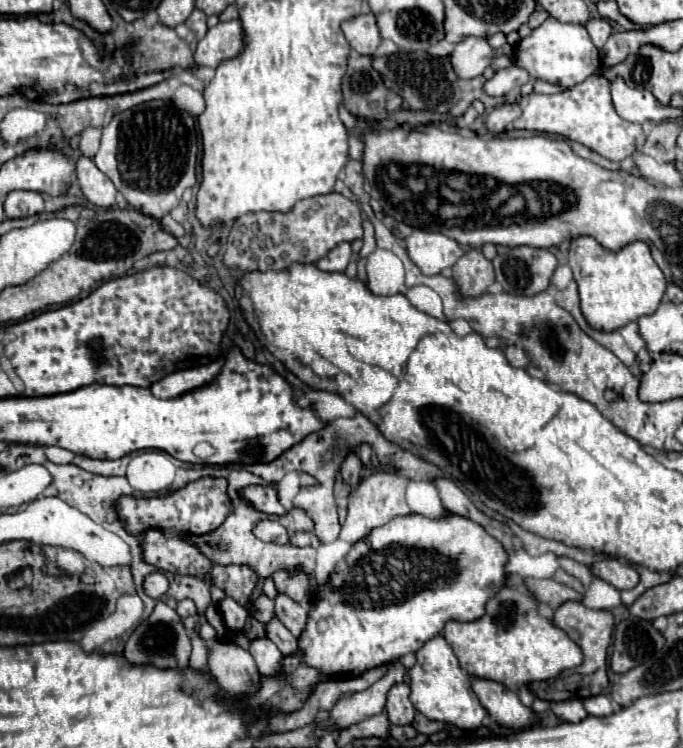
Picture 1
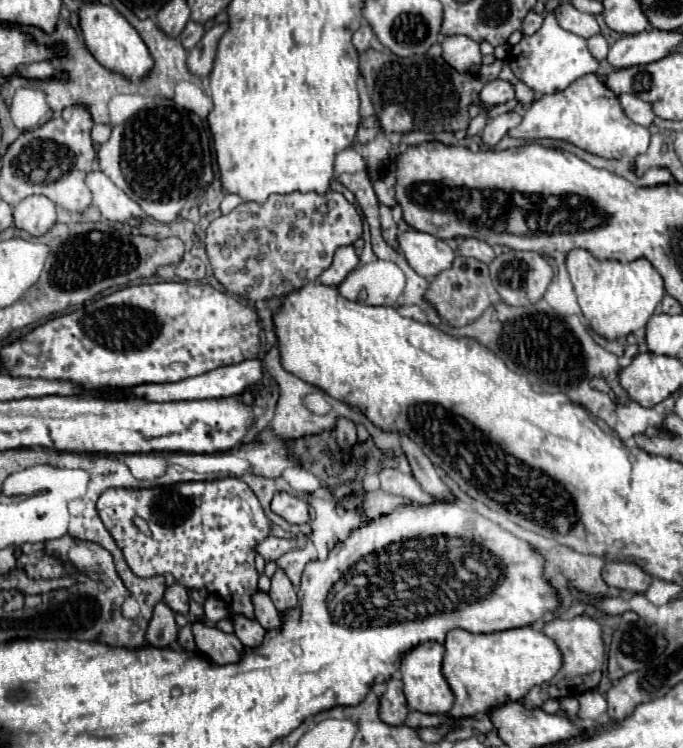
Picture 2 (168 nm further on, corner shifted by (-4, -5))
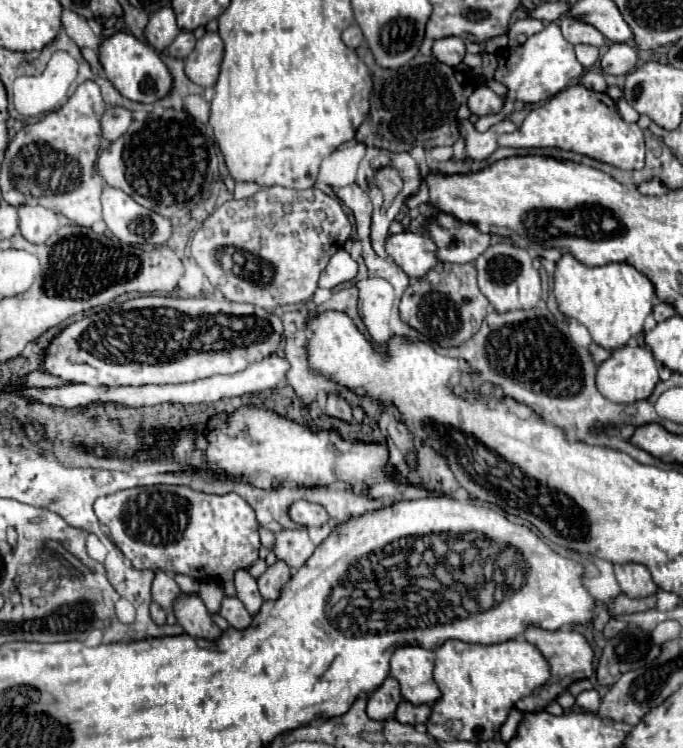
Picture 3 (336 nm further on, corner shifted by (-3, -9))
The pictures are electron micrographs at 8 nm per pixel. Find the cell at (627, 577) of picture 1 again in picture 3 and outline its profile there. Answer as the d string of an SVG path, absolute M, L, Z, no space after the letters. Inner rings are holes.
M625 563L625 565L615 565L615 577L619 581L621 591L635 599L635 597L649 597L659 591L655 585L649 569L641 563Z

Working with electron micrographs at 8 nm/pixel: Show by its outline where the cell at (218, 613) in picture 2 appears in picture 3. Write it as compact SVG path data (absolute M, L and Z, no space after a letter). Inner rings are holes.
M201 583L199 597L207 605L209 613L217 613L221 607L221 599L223 599L223 587L219 587L219 583Z

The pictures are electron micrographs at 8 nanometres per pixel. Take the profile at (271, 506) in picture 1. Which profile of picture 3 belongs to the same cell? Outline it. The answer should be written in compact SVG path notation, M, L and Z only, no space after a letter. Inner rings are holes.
M307 501L293 503L291 509L289 509L289 515L301 527L321 527L321 525L325 525L329 521L329 515L321 505L307 503Z

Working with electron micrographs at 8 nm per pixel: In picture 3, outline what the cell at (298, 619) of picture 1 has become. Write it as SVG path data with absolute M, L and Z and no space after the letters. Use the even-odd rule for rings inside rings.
M277 561L275 565L267 567L267 571L257 579L259 593L263 599L277 599L281 587L291 579L291 567L287 563Z

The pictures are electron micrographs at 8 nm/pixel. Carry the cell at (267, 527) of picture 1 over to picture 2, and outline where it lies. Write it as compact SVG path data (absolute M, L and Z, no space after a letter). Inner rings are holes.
M226 477L202 483L174 483L150 489L108 489L98 499L98 515L106 529L112 533L116 545L124 551L126 563L138 577L152 575L172 575L186 589L208 589L208 593L218 595L232 613L254 617L252 595L258 591L258 571L254 567L254 547L270 535L272 523L264 515L254 491L238 477ZM134 517L146 519L150 533L142 533L134 525Z

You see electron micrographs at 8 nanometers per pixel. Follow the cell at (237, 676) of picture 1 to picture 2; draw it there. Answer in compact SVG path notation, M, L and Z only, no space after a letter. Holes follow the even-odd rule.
M204 623L192 625L196 647L202 655L206 655L216 665L240 663L244 655L244 645L236 639L236 635L222 633L216 627L208 627Z

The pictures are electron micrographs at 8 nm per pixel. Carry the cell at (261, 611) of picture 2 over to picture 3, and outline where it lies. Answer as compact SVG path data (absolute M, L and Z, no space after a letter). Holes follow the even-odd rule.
M235 571L235 589L237 589L237 599L247 607L251 615L255 615L263 605L263 597L259 595L257 581L249 575L249 571Z

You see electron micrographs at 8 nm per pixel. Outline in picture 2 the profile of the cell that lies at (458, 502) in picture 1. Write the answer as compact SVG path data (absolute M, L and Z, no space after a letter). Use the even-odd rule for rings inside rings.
M406 435L400 437L402 439L402 449L406 453L406 459L414 471L414 477L416 481L420 483L420 487L432 495L436 501L446 501L452 497L452 491L450 487L438 477L436 473L436 467L432 465L432 461L422 453L422 449L412 441L408 439Z

